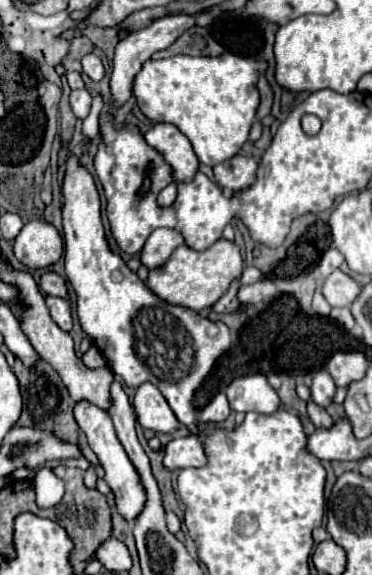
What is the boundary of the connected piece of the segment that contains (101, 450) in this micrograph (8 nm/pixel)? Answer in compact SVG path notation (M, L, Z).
M80 399L74 405L74 417L76 417L76 423L80 425L80 429L84 431L84 435L88 437L88 443L90 443L92 451L98 455L100 465L106 471L104 479L106 479L106 483L110 485L110 489L112 489L112 493L116 497L118 511L132 523L134 517L138 517L138 513L142 511L142 505L144 505L146 497L142 493L142 485L138 485L138 473L136 473L134 465L130 463L126 451L122 449L122 443L116 437L116 429L114 429L114 423L112 423L110 415L104 409L96 407L94 403L90 403L86 399Z

